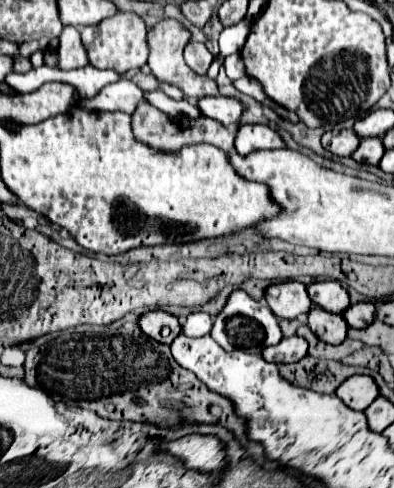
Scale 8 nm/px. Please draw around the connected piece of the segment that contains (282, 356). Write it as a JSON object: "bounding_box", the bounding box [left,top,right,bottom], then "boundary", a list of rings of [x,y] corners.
{"bounding_box":[263,337,307,363],"boundary":[[[303,337],[281,339],[277,345],[263,349],[263,359],[269,363],[295,363],[307,355],[307,341]]]}

